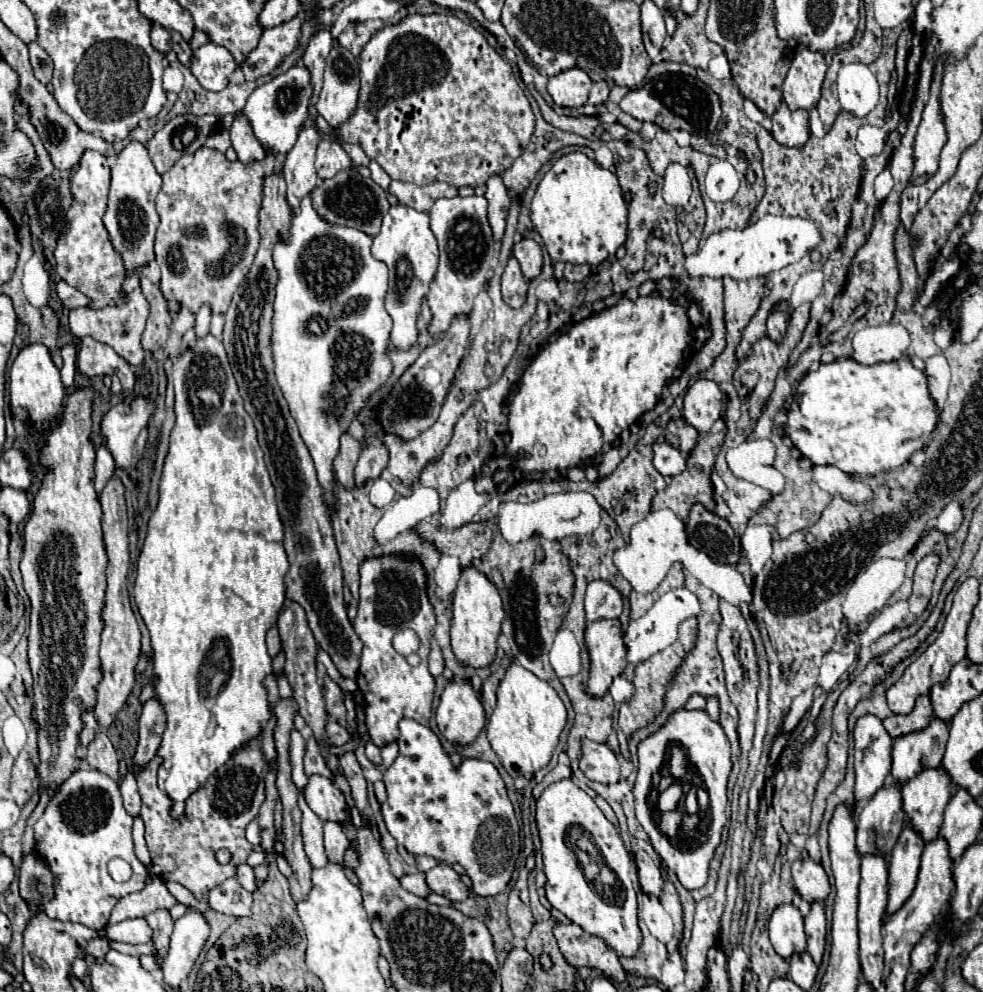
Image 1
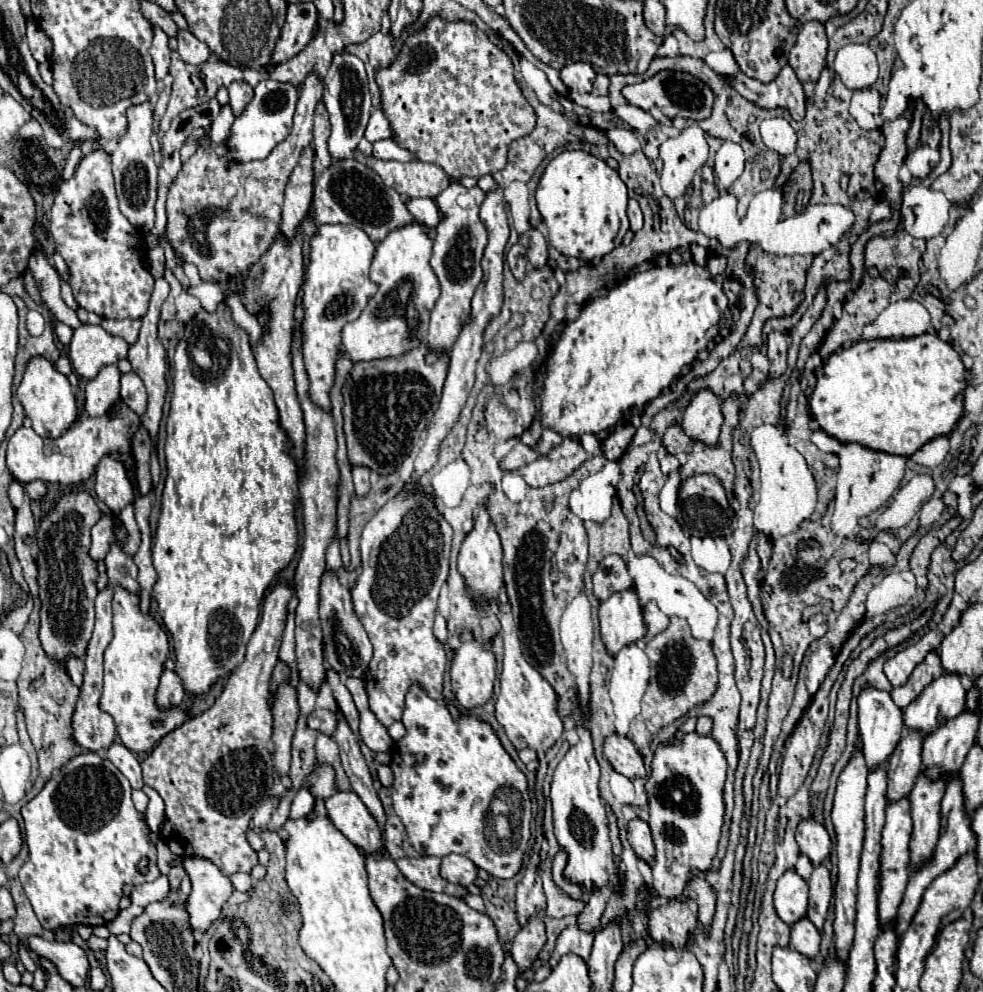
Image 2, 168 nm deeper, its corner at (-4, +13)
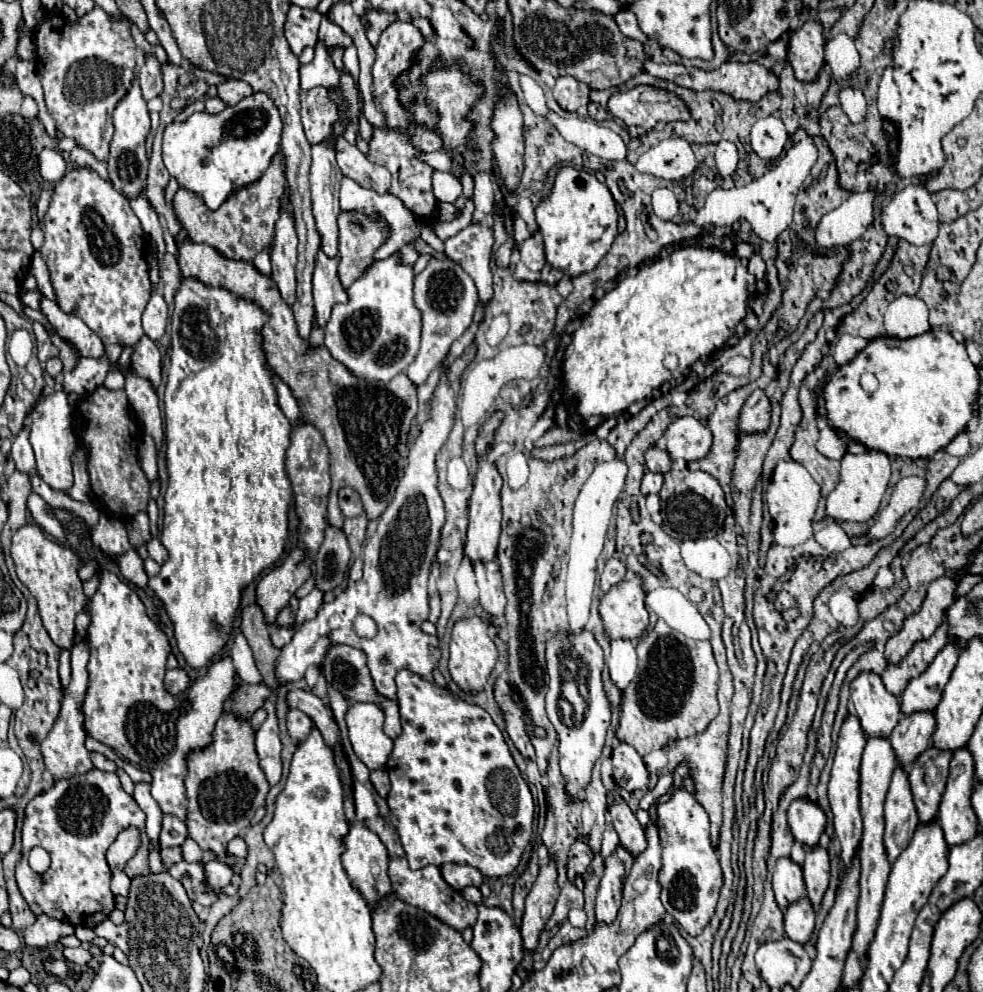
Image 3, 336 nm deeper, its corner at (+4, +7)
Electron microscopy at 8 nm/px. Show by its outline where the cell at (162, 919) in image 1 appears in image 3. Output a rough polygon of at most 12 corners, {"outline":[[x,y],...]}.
{"outline":[[180,846],[162,848],[164,866],[182,860]]}

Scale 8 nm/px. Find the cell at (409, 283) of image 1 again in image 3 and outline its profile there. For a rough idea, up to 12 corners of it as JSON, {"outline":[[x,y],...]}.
{"outline":[[374,262],[332,308],[324,346],[386,382],[420,346],[412,268]]}

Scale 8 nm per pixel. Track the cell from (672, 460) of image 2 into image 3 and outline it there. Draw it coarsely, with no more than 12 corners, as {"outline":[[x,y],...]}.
{"outline":[[646,472],[642,492],[658,494],[662,488],[662,474]]}

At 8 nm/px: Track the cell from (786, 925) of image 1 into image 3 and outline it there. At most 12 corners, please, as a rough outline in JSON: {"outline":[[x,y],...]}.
{"outline":[[780,858],[772,878],[782,910],[806,892],[802,868]]}

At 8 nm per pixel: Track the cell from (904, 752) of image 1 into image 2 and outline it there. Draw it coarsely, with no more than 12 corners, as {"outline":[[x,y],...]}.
{"outline":[[942,674],[904,710],[926,736],[962,714],[960,676]]}

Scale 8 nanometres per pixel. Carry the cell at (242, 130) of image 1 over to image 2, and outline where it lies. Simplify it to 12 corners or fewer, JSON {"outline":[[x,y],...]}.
{"outline":[[232,82],[228,86],[230,106],[234,116],[246,110],[254,96],[246,82]]}

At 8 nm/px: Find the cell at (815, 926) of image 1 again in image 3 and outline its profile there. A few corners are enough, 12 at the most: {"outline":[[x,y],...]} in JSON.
{"outline":[[820,844],[806,852],[806,896],[814,908],[828,888],[830,856]]}

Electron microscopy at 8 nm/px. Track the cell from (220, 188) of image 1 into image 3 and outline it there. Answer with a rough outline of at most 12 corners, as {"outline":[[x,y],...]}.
{"outline":[[276,154],[258,182],[210,212],[180,188],[174,210],[192,242],[252,260],[272,242],[286,188]]}

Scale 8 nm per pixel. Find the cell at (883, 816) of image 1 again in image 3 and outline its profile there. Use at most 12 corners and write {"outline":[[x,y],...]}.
{"outline":[[932,710],[902,714],[890,734],[898,762],[908,768],[930,746]]}

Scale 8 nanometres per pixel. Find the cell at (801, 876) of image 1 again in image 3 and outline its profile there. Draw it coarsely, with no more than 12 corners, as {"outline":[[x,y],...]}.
{"outline":[[796,798],[788,824],[796,840],[816,846],[826,826],[818,802]]}

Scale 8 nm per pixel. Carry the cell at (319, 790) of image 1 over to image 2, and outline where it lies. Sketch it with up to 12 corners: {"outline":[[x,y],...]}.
{"outline":[[356,792],[326,798],[332,824],[364,852],[382,832]]}

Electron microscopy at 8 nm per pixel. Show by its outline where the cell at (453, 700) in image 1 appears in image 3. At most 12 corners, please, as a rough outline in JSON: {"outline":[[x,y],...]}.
{"outline":[[490,622],[452,630],[448,668],[462,690],[484,688],[496,658]]}

